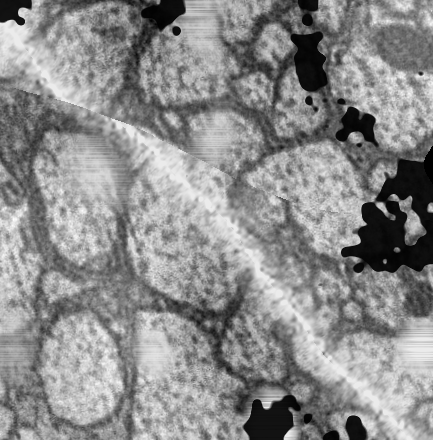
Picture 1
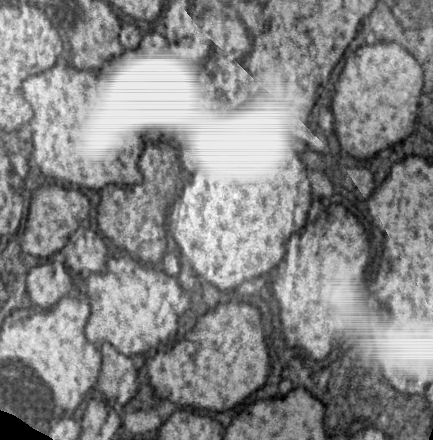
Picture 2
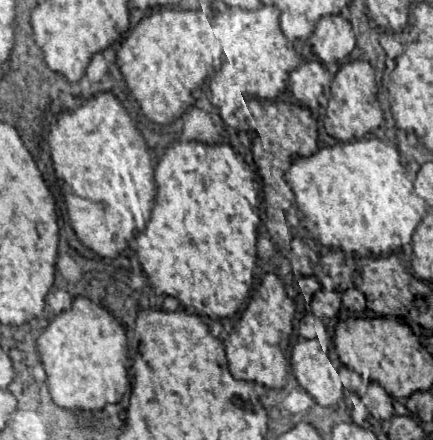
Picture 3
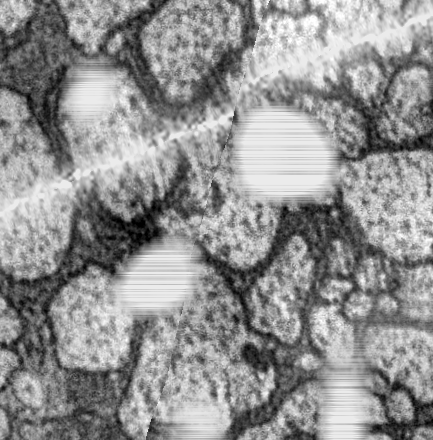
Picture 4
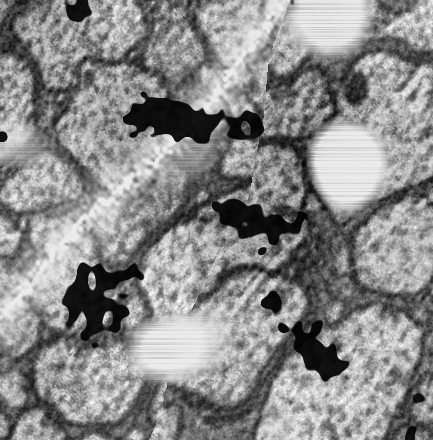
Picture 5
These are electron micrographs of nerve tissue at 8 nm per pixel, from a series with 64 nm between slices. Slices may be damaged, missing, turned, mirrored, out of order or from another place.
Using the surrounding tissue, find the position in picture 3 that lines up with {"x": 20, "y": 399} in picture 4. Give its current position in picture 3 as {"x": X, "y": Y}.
{"x": 20, "y": 439}

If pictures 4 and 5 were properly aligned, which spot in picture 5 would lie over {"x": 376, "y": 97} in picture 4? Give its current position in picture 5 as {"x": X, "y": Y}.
{"x": 55, "y": 215}

